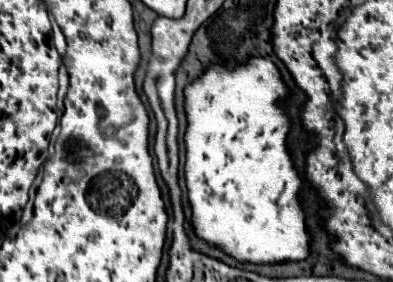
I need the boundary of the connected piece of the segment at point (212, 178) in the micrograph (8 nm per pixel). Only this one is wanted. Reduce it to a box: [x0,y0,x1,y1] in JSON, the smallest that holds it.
[184,60,310,264]

